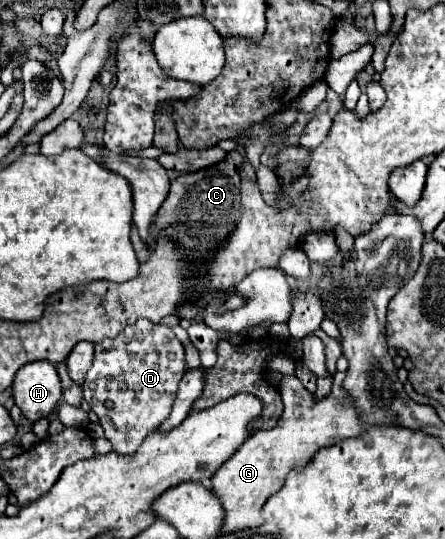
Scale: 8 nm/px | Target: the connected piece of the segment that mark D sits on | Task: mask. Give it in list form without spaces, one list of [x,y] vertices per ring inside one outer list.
[[[139,320],[115,338],[95,344],[95,360],[85,376],[83,390],[117,454],[135,454],[147,434],[155,432],[169,416],[185,372],[185,348],[163,324]]]

